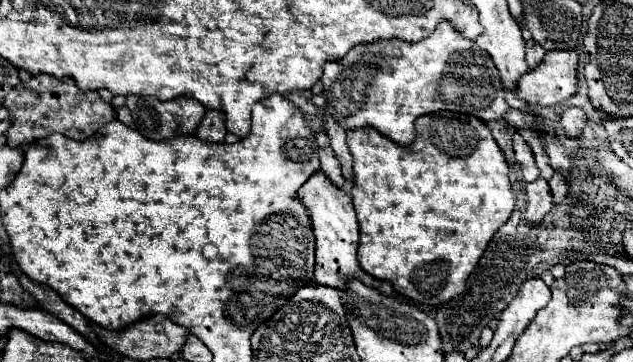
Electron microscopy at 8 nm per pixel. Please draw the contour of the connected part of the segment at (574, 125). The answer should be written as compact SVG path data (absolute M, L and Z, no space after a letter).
M567 107L561 115L561 127L569 137L581 137L585 123L587 123L587 115L581 107Z

